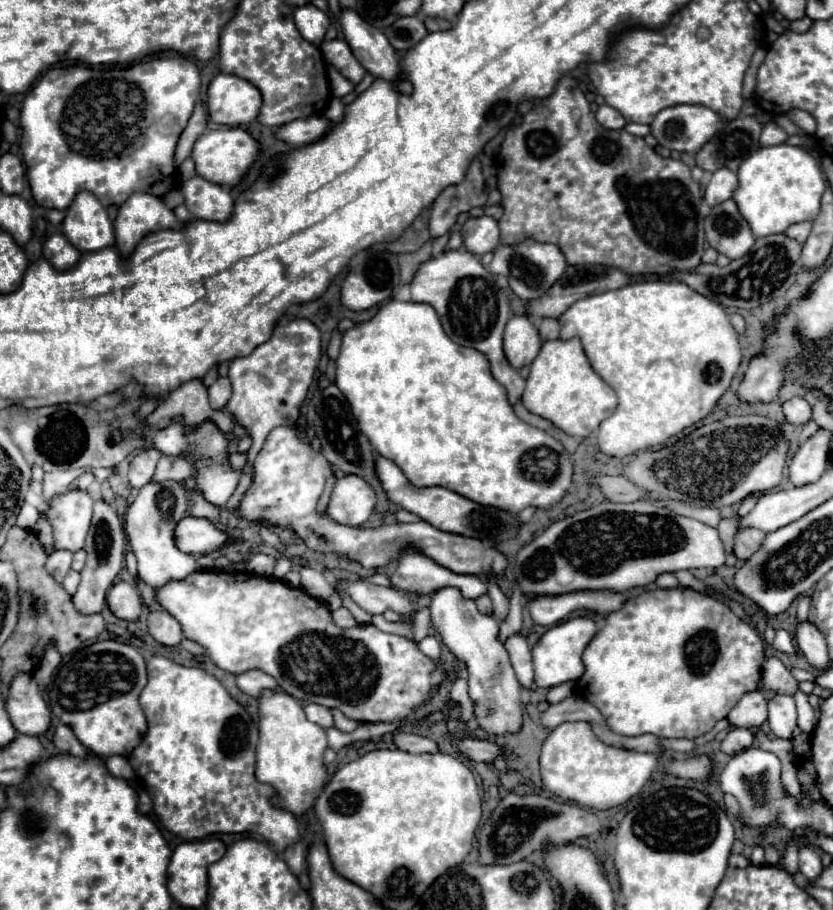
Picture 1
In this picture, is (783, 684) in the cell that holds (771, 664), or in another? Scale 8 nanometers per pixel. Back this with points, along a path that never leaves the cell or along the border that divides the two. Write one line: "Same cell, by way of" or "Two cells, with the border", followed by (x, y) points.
Same cell, by way of (772, 677)

